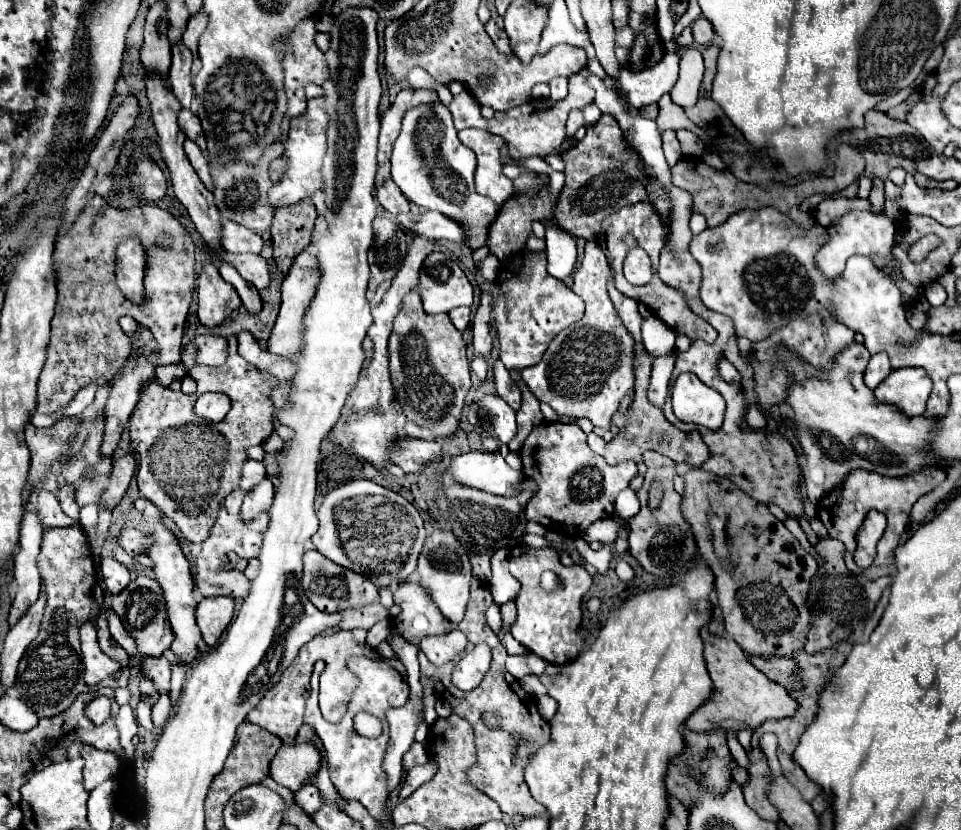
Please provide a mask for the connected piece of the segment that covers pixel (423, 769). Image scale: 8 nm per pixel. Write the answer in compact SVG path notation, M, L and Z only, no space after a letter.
M426 762L422 766L414 766L406 772L406 778L404 778L404 784L402 784L402 790L400 790L400 800L408 798L414 790L418 790L424 782L432 780L436 774L436 762Z

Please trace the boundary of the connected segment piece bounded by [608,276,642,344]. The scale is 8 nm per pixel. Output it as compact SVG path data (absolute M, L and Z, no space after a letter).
M612 276L608 278L608 294L610 294L610 298L612 298L612 302L614 302L616 310L618 310L618 316L620 316L622 322L624 322L624 326L632 332L636 344L642 344L642 340L640 340L642 316L640 316L640 312L638 312L638 302L632 300L632 298L628 298L628 296L624 296L624 294L620 294L620 292L616 292L616 288L614 288L614 278L612 278Z

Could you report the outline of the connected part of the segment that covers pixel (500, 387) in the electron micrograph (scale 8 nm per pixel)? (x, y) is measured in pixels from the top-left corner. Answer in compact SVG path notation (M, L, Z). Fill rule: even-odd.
M500 360L494 364L494 378L496 378L496 392L502 400L506 400L514 410L520 410L522 406L522 392L516 386L516 382L510 378L508 370L504 368L504 364L500 364Z

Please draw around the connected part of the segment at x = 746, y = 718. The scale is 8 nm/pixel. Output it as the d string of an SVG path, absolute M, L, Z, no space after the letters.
M702 630L702 640L704 640L704 658L708 664L710 678L714 682L714 694L712 700L708 700L686 720L686 728L690 728L692 732L724 730L736 734L746 728L756 730L768 718L782 720L798 712L800 708L798 700L790 696L784 686L772 682L768 676L756 670L748 660L748 656L744 654L744 650L734 640L716 638L708 630Z

